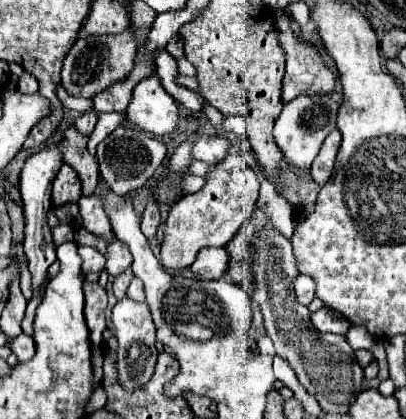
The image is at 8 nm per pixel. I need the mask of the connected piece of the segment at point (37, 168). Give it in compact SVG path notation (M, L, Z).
M50 144L46 146L44 150L40 150L38 154L30 156L20 172L20 194L22 194L22 200L24 200L24 216L26 216L26 226L24 226L24 252L30 260L28 268L30 268L30 274L32 274L32 284L34 284L34 296L32 300L28 302L28 308L26 308L26 318L22 320L22 332L32 336L32 324L34 324L34 314L36 314L36 308L40 304L40 296L38 296L38 286L42 284L44 280L44 274L48 270L48 266L56 260L56 248L52 244L52 234L50 234L50 228L48 228L48 222L46 222L46 212L50 208L50 192L52 192L52 182L56 178L56 172L60 170L62 166L62 154L58 152L58 146Z

